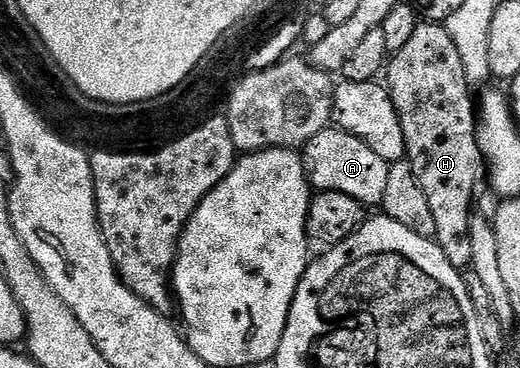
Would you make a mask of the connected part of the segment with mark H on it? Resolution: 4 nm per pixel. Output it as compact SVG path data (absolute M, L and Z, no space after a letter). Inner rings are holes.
M419 23L412 39L408 39L408 44L404 46L404 51L391 56L384 73L384 81L404 127L406 157L414 168L420 187L424 187L428 207L432 207L432 215L436 218L438 246L455 269L469 270L473 266L470 222L475 212L474 192L478 189L478 181L487 180L488 170L486 158L483 157L478 142L480 125L476 120L476 97L470 94L473 93L472 86L464 75L460 51L456 51L456 43L452 43L452 35L448 35L445 24Z

